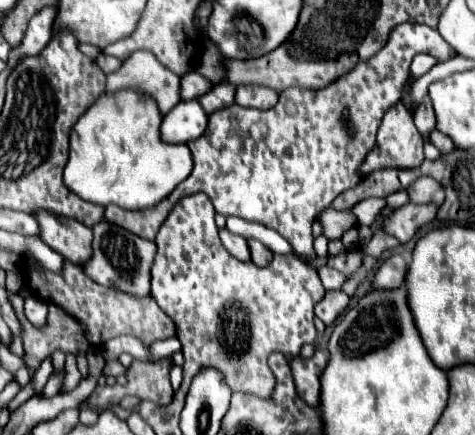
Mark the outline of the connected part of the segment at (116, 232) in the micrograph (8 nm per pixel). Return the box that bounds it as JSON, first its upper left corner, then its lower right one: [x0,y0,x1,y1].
[83,220,157,296]

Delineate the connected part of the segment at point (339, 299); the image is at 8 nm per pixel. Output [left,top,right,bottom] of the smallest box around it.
[315,290,349,324]

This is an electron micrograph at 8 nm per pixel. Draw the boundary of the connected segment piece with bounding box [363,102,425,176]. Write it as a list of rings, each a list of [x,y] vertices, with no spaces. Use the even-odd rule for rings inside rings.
[[[397,102],[393,108],[389,108],[389,112],[383,116],[381,128],[383,132],[377,134],[377,144],[375,148],[369,152],[367,160],[363,162],[363,176],[367,176],[373,170],[379,168],[417,168],[425,158],[423,158],[423,136],[419,134],[413,118],[411,118],[411,110],[403,104]]]

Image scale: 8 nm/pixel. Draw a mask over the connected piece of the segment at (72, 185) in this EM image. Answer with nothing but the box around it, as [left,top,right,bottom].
[63,90,193,210]

